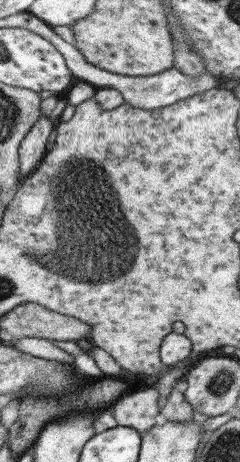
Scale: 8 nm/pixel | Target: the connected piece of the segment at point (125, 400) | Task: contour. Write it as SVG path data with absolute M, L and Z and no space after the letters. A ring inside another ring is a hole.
M155 386L143 390L127 390L112 404L118 425L134 428L139 434L153 426L159 412L158 392Z

